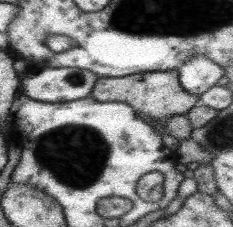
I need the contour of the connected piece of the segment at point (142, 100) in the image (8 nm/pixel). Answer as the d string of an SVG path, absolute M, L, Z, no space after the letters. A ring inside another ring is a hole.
M171 69L169 71L154 71L134 73L123 77L98 77L93 91L91 91L91 97L97 99L97 101L123 101L123 103L129 103L135 110L135 113L139 113L139 117L151 125L152 123L159 123L161 126L167 124L167 120L174 115L186 115L190 112L190 109L199 104L199 95L191 95L187 93L180 84L178 70Z

